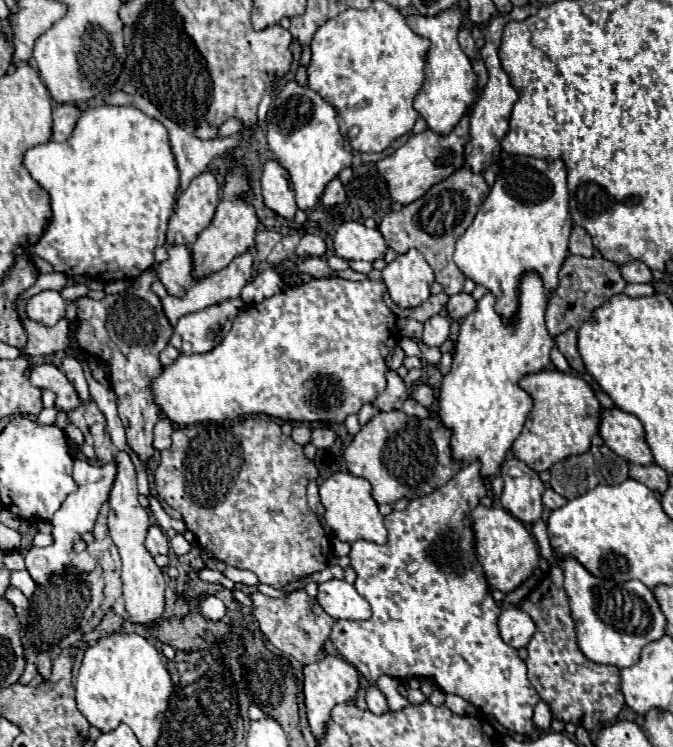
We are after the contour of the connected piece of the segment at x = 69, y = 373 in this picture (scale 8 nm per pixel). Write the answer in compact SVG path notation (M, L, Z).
M64 357L60 369L62 369L62 371L66 373L66 377L74 383L74 387L76 387L80 399L82 399L82 401L88 401L88 399L90 399L90 393L88 393L88 383L86 383L84 369L82 369L80 361L74 359L74 357Z

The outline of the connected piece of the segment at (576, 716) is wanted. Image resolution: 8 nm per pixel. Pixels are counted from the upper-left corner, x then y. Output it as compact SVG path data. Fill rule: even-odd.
M554 563L540 585L518 605L536 623L536 633L528 643L528 679L540 699L550 707L552 717L562 723L582 723L586 729L608 723L624 707L620 693L620 669L586 659L576 647L574 621L570 617L570 599L564 591L564 571Z

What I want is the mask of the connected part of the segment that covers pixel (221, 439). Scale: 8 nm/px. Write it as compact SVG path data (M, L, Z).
M244 417L240 421L222 421L222 423L200 423L200 425L188 425L188 427L178 427L172 433L172 447L162 451L162 461L156 469L156 487L158 487L158 497L162 501L166 501L172 509L176 509L182 515L182 521L186 523L186 527L196 535L198 543L210 551L218 561L236 567L236 569L248 569L252 573L258 575L260 583L266 583L270 587L284 587L286 583L290 583L296 577L302 575L310 575L314 571L322 571L328 565L330 559L330 543L326 539L324 527L318 521L318 517L312 513L312 509L306 503L306 485L310 479L318 477L318 469L316 463L306 459L302 447L298 443L294 443L288 435L282 433L280 425L274 423L272 419L262 419L262 417Z

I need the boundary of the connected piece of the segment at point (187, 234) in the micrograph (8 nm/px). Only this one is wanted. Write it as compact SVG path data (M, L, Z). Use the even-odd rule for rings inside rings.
M210 171L200 173L196 179L192 179L192 183L188 185L186 191L182 191L182 195L176 201L176 209L168 221L168 233L166 233L166 245L192 245L198 237L200 231L204 231L214 213L216 213L216 205L220 201L220 187L216 183L216 177Z

